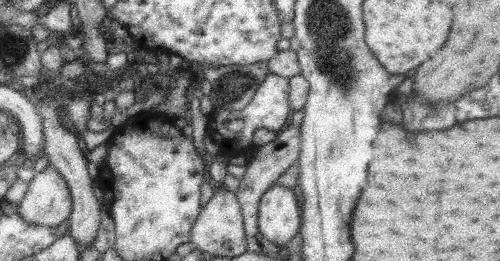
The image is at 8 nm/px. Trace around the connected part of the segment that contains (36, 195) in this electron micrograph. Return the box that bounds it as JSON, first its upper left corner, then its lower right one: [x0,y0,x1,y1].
[16,165,71,227]

